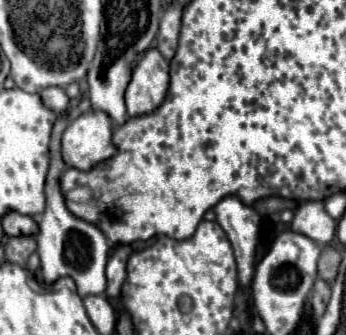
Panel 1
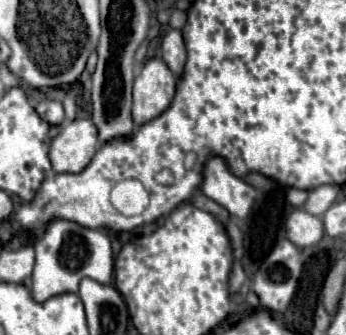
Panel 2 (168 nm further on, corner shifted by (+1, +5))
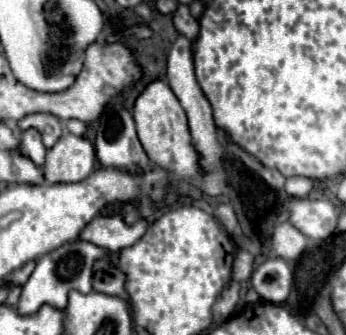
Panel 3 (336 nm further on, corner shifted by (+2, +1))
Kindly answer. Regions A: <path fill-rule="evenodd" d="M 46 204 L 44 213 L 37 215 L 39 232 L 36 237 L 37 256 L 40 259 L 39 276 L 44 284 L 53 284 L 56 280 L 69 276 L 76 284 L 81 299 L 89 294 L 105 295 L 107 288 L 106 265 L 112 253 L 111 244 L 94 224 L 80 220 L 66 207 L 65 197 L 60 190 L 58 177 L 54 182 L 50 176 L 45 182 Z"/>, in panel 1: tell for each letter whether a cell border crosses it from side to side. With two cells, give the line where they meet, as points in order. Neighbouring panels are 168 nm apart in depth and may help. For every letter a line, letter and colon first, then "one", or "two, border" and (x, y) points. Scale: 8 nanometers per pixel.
A: one

